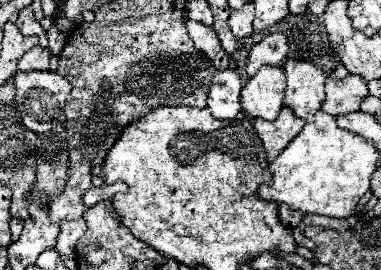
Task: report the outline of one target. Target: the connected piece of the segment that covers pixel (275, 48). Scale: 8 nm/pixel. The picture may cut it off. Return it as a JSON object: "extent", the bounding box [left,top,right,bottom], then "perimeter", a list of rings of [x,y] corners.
{"extent":[245,32,287,78],"perimeter":[[[279,32],[269,34],[259,44],[253,46],[245,72],[251,78],[261,66],[267,66],[267,64],[269,66],[281,66],[285,58],[287,58],[287,54],[285,54],[285,36],[279,34]]]}

